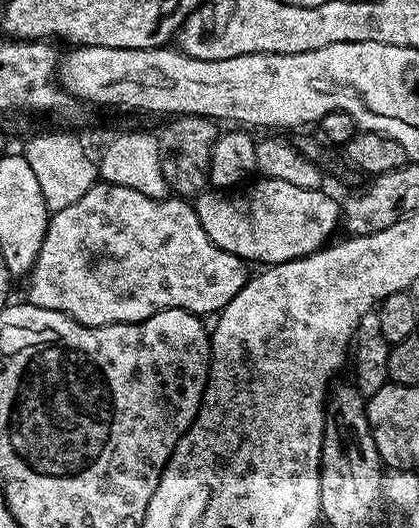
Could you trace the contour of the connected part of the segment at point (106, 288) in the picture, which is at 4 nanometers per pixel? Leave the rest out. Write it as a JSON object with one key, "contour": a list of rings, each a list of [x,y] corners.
{"contour":[[[98,181],[75,205],[59,209],[49,216],[47,233],[39,257],[27,276],[27,302],[39,309],[61,311],[88,327],[116,323],[142,323],[160,311],[183,309],[198,317],[216,316],[231,297],[247,285],[250,264],[235,253],[227,253],[203,233],[197,208],[181,197],[152,199],[147,193]]]}

